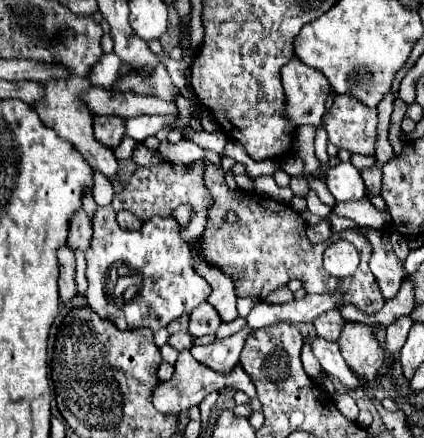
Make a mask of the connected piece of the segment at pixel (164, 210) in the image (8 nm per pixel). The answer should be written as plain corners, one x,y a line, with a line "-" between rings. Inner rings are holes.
197,160
189,166
161,162
161,164
151,166
151,168
137,168
133,172
129,184
119,194
115,194
111,204
117,212
129,210
141,220
149,220
151,216
171,216
171,212
179,204
187,204
187,206
191,206
193,214
187,222
187,228
183,230
183,240
187,246
199,244
199,240
203,238
203,230
207,228
207,210
213,204
213,198
211,198
209,190
205,188
205,182
203,182
203,172
205,172
203,160

